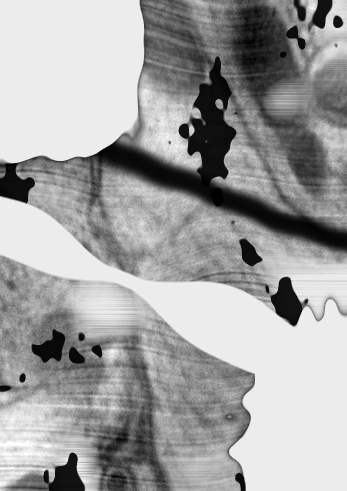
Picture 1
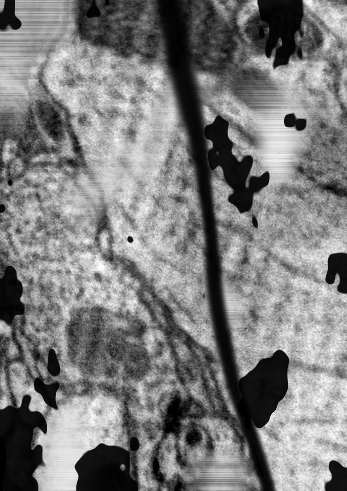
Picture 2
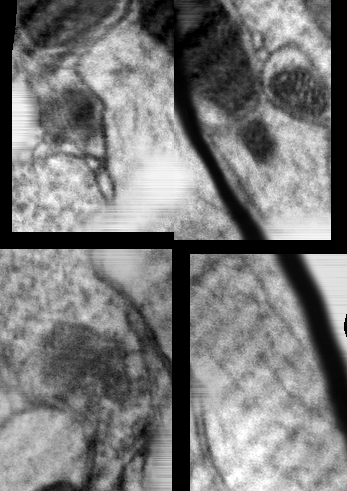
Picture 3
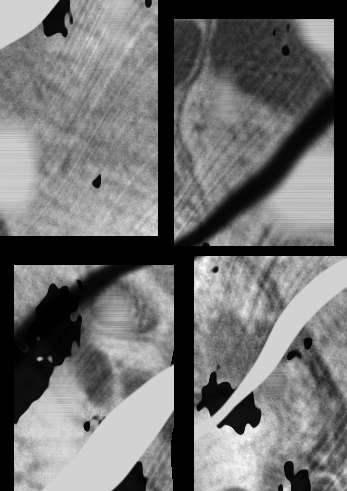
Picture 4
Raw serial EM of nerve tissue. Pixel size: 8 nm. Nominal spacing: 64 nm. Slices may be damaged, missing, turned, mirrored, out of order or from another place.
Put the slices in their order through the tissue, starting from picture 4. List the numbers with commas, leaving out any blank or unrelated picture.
4, 1, 2, 3

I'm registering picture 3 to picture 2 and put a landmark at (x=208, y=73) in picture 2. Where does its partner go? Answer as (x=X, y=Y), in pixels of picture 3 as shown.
(x=230, y=119)

